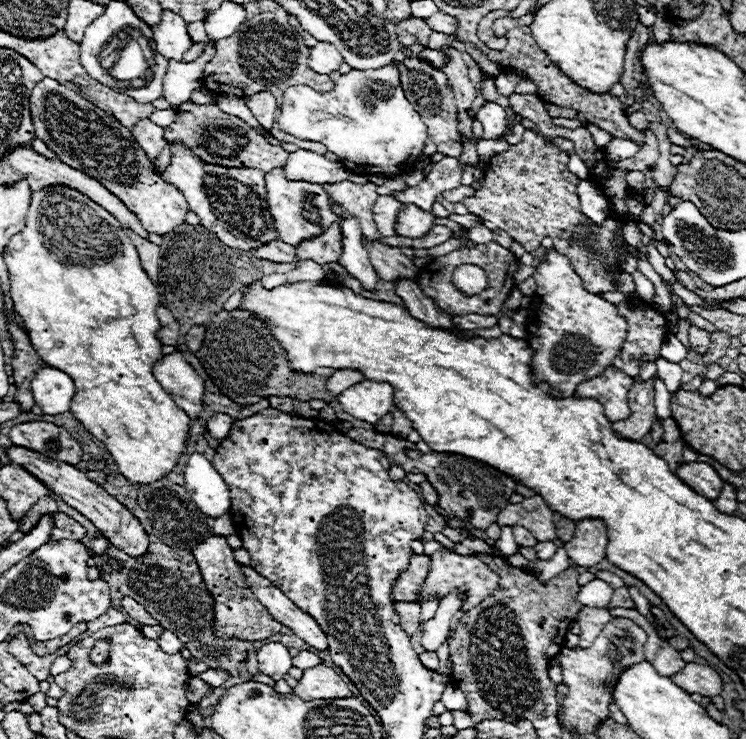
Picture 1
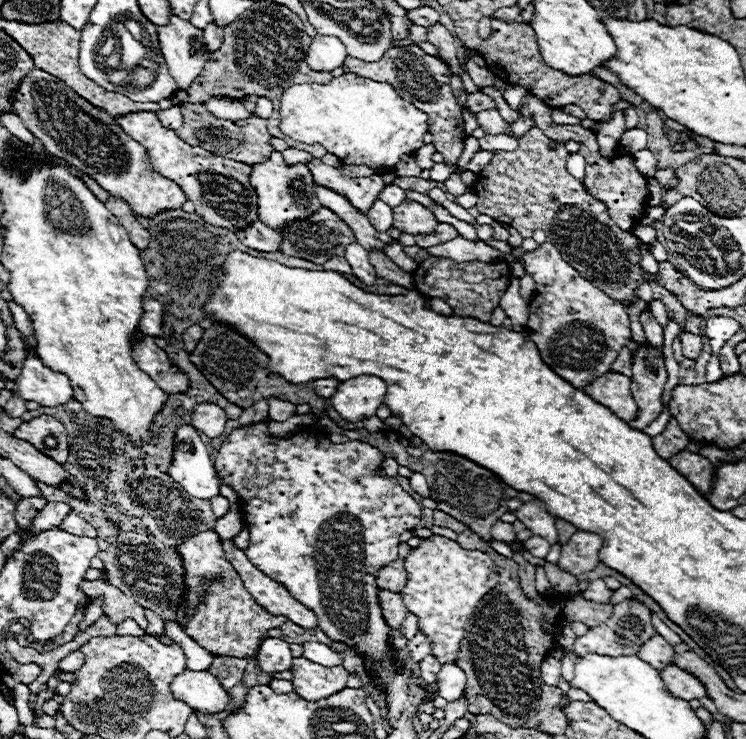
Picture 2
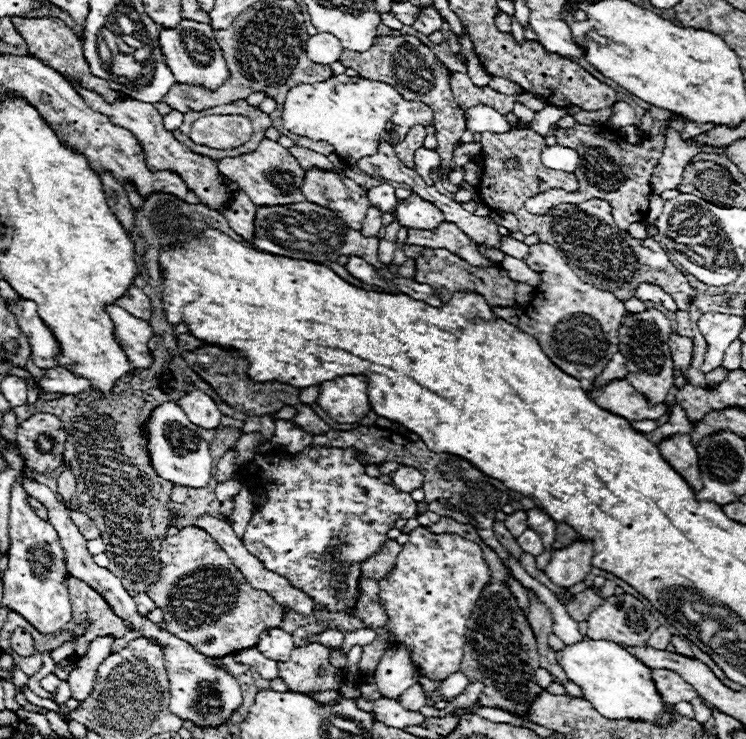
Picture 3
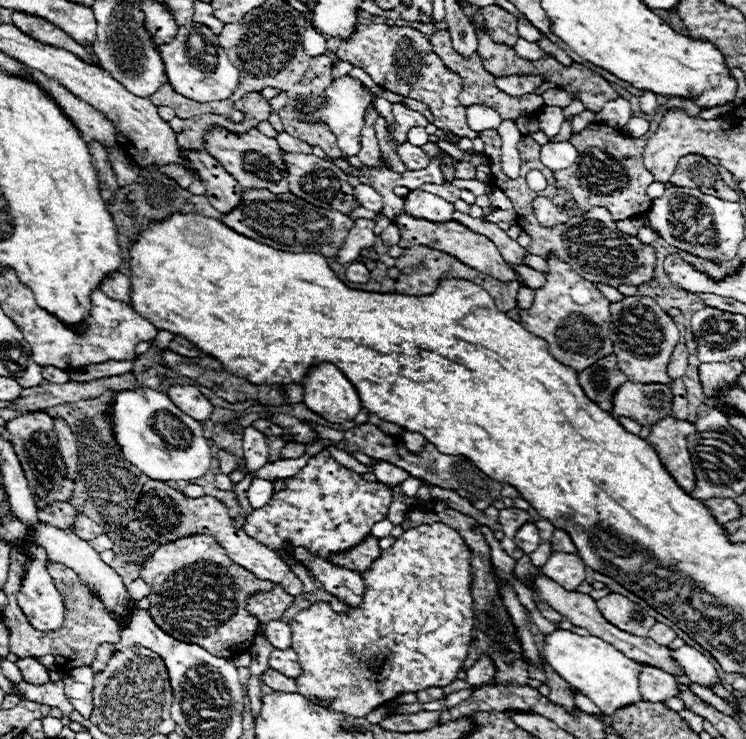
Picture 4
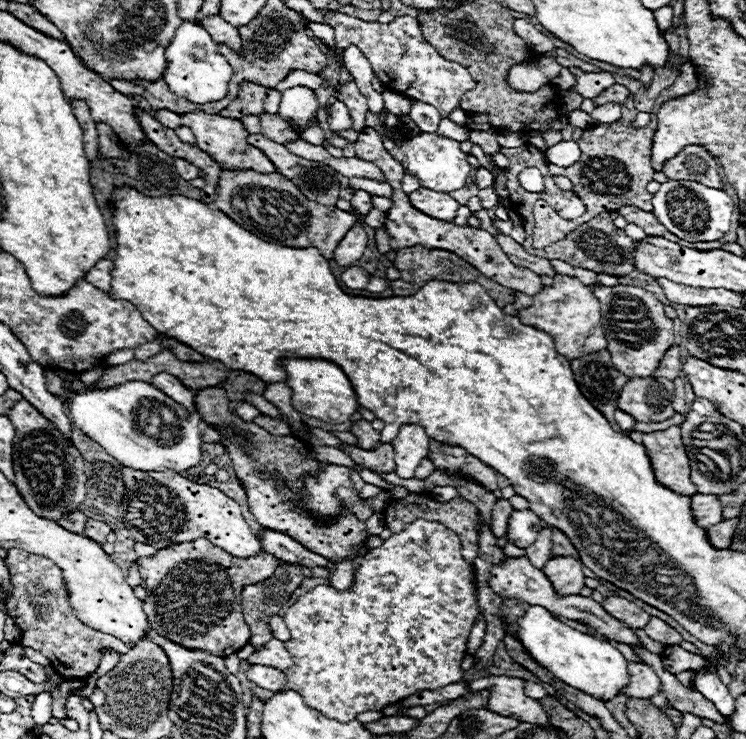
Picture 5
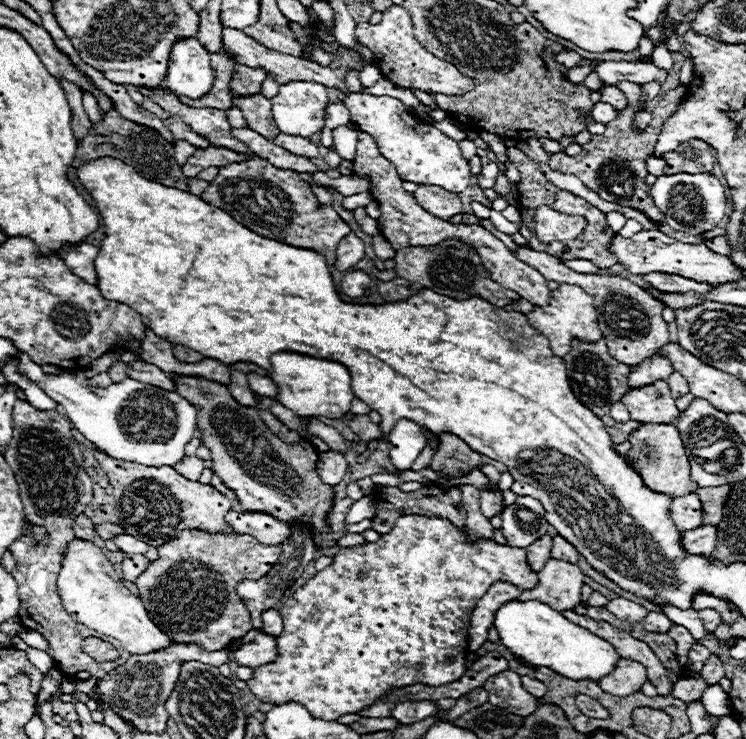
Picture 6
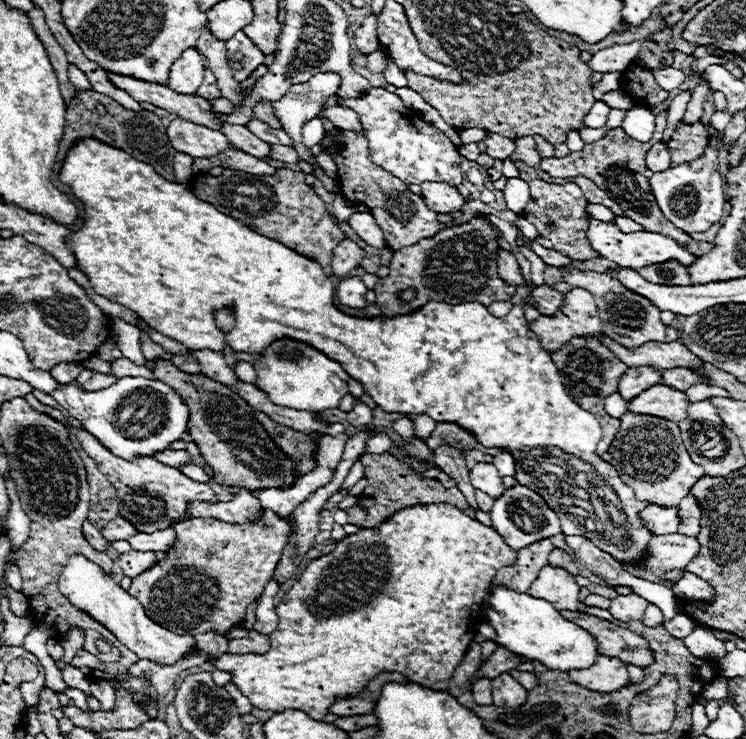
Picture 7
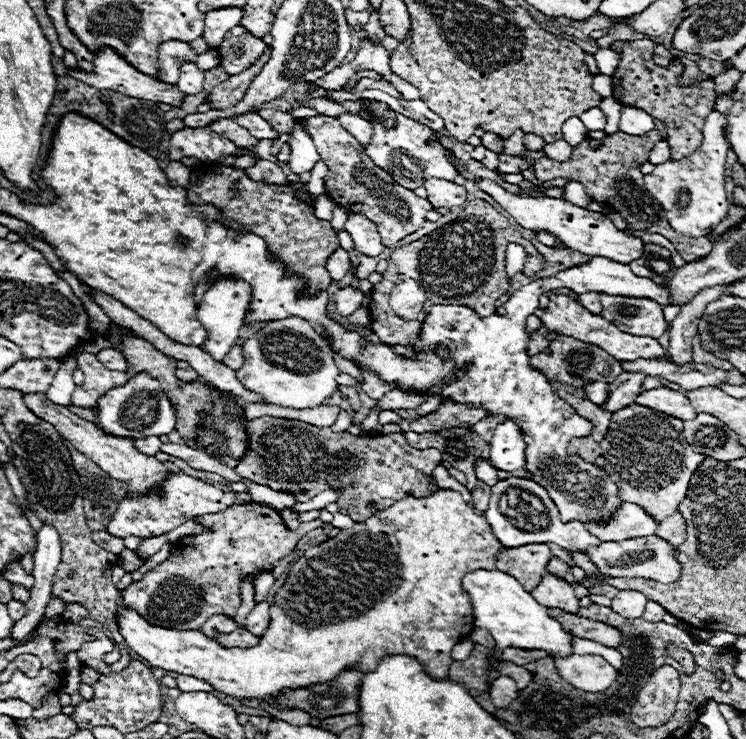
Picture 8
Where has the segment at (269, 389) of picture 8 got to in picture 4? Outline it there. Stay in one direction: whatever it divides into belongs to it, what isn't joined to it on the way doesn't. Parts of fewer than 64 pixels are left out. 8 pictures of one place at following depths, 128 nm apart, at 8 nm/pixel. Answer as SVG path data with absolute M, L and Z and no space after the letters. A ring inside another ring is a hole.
M322 362L312 366L302 380L302 388L302 402L328 422L344 424L354 420L354 416L362 410L356 388L334 364Z

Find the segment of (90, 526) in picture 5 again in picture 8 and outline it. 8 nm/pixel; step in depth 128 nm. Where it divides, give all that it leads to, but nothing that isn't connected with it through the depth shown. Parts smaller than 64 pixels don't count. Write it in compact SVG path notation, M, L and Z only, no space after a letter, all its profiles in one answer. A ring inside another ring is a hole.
M168 474L162 486L162 496L148 492L146 496L126 496L120 504L116 514L110 518L106 532L126 538L126 536L140 536L150 538L154 534L166 534L172 528L184 524L188 518L198 518L202 514L216 514L226 506L234 506L234 492L222 492L212 484L186 476L186 474Z

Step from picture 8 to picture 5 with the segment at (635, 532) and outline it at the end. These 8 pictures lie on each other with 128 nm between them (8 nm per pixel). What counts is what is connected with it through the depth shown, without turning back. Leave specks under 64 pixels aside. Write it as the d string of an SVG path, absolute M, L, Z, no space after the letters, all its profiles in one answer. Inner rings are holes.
M692 494L690 496L690 510L698 526L710 528L722 520L722 506L716 496L706 494Z

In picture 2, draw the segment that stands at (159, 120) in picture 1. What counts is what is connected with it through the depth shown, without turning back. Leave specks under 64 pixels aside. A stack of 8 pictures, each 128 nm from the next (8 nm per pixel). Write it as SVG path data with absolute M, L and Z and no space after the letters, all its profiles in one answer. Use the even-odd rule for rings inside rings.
M172 106L168 110L160 110L158 118L160 118L160 124L170 130L178 130L182 126L182 112L178 106Z

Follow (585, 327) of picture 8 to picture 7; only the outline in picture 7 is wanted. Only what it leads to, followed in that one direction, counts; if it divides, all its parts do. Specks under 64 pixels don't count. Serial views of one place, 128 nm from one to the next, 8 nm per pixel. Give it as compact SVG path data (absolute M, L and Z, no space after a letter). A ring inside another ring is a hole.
M550 286L534 288L532 298L536 300L536 308L542 316L554 316L558 308L564 304L564 294L558 290L552 290ZM596 334L596 338L602 340L604 346L608 346L618 360L622 360L628 368L636 366L654 366L660 370L676 368L676 366L698 366L700 360L692 356L690 350L686 350L680 342L646 342L640 348L624 348L622 344L614 342L612 338L606 338L604 334Z

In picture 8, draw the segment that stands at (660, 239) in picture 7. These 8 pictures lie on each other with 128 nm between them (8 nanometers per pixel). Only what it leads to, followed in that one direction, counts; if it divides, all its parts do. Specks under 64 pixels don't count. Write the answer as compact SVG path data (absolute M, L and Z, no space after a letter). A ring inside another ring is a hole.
M476 178L476 186L490 194L504 210L514 216L514 220L524 226L526 230L532 232L546 232L556 236L562 244L566 244L570 250L578 250L588 256L606 256L614 262L630 264L632 260L638 260L642 256L642 240L640 238L630 238L624 232L620 232L608 216L600 212L588 212L584 208L578 208L566 200L560 198L532 198L532 196L522 196L522 194L512 194L504 190L500 184L488 180L488 178Z

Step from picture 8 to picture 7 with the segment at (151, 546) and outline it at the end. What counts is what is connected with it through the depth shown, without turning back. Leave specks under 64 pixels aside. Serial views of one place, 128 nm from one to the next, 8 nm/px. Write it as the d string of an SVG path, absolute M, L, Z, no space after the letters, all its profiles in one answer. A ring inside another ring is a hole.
M130 550L130 552L122 554L118 562L120 562L120 568L122 568L124 576L136 578L138 574L142 574L142 572L148 570L150 566L154 566L158 560L156 560L156 554L154 554L152 550L148 550L148 552Z

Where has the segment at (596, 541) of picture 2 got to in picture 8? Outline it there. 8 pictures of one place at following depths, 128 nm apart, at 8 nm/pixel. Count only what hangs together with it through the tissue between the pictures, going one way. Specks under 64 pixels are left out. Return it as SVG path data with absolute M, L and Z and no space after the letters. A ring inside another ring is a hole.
M546 574L542 582L532 590L534 600L538 600L546 608L560 608L570 614L578 612L578 598L574 596L574 588L552 574Z

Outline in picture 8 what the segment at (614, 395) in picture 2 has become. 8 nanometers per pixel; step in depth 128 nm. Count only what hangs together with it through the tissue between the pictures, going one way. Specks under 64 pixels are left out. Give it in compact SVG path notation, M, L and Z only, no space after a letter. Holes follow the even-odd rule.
M664 386L642 392L636 398L636 402L642 404L642 406L648 406L652 410L664 412L668 416L680 418L680 420L696 418L696 410L692 408L690 400L682 392L676 392L676 390L670 390L670 388L664 388Z

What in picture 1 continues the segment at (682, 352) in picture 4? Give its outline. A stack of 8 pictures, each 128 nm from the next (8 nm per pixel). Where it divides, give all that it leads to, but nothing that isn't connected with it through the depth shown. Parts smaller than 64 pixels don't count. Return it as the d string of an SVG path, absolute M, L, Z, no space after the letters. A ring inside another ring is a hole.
M690 328L690 334L688 334L688 340L690 340L690 350L692 352L698 352L698 354L704 354L708 344L710 344L710 334L706 330L700 330L700 328Z

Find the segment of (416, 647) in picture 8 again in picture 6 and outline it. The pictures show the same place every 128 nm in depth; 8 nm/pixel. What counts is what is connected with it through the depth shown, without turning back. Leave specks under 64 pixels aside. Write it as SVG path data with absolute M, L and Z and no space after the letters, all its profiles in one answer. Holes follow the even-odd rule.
M406 514L400 516L394 524L394 528L388 534L382 534L376 542L364 542L354 548L342 548L332 564L320 572L316 572L302 588L298 588L280 608L278 612L282 614L284 630L276 638L278 646L278 658L270 664L254 668L252 680L248 680L250 692L260 700L260 702L270 702L270 704L286 704L286 702L302 702L314 718L322 720L336 720L344 714L354 714L362 710L362 706L370 706L374 698L380 698L386 690L392 686L408 686L410 682L426 682L428 686L444 686L446 682L454 682L454 678L462 678L466 672L464 660L468 652L468 630L470 630L470 616L476 608L476 602L486 594L486 590L496 582L496 580L506 580L514 582L516 586L522 586L522 590L534 586L538 582L538 574L528 570L526 554L522 548L510 548L504 544L498 544L494 540L478 540L472 542L466 532L458 530L450 520L446 518L430 518L430 516L420 516L420 514ZM74 540L68 544L56 586L66 612L70 612L76 622L82 622L96 632L120 640L130 654L148 654L174 644L162 630L158 630L142 606L142 600L130 594L122 578L112 568L110 560L92 542Z

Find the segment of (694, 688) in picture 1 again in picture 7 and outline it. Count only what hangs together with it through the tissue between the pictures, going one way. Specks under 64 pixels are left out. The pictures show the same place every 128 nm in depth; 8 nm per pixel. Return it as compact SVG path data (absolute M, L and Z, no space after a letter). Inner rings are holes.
M602 654L596 656L596 662L590 668L570 670L568 676L572 682L594 692L614 692L630 684L624 662L612 656L602 656Z

